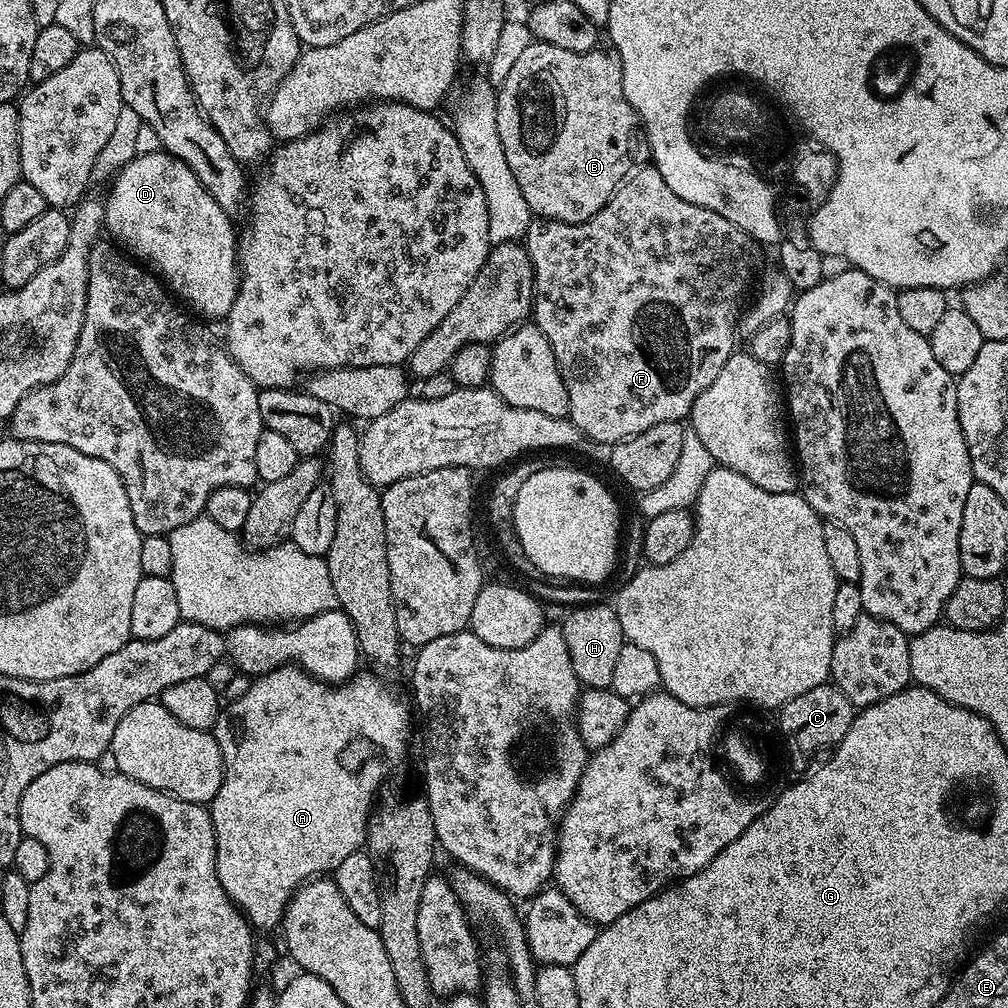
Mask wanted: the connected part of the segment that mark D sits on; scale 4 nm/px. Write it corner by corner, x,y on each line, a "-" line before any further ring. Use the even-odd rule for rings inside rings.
167,150
159,151
141,151
115,174
110,184
112,189
104,200
104,227
107,235
112,235
109,237
129,257
151,269
197,317
205,321
223,321
230,306
234,306
236,291
240,289
238,232
232,229
233,217
227,216
222,206
210,198
186,162
171,156

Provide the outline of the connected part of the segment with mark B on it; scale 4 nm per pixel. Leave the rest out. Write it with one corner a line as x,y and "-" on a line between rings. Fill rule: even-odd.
531,42
516,56
516,61
508,68
500,88
496,92
496,109
498,110
498,138
502,138
502,150
506,150
506,162
510,170
514,170
514,179
518,182
518,190
522,190
522,198
526,198
526,206
530,206
533,217
546,220
561,220
577,224
586,222
590,217
596,216
602,206
616,192
616,189
632,175
637,166
643,165
649,159
650,153
644,138
644,129
640,126
640,116
624,96
622,86
622,62
620,56
614,50
600,52
575,52
574,50
562,50
562,46
545,44
543,42

